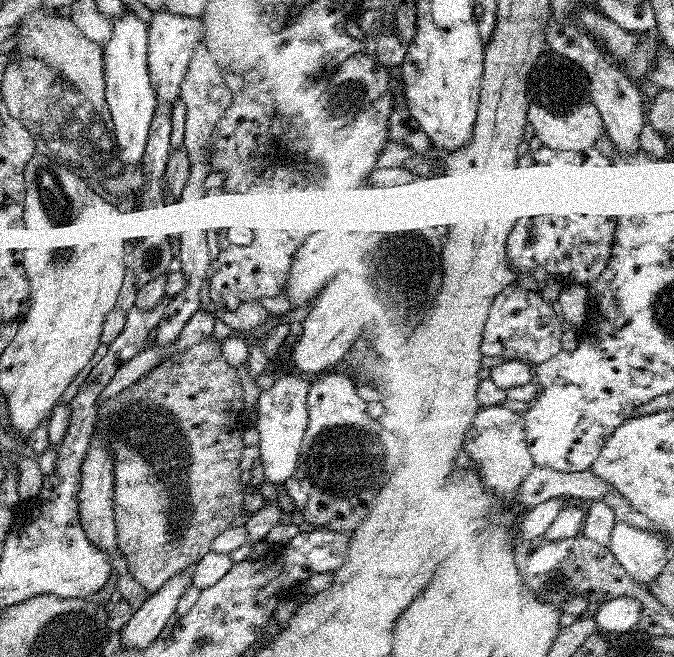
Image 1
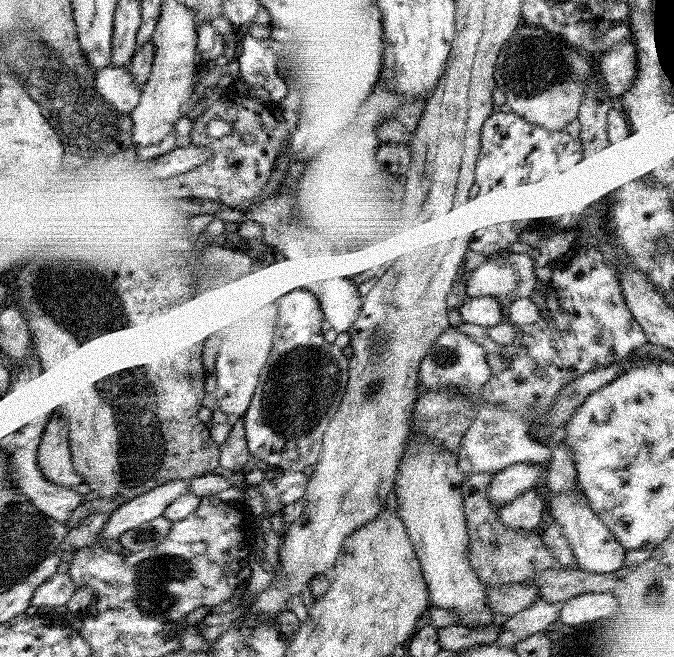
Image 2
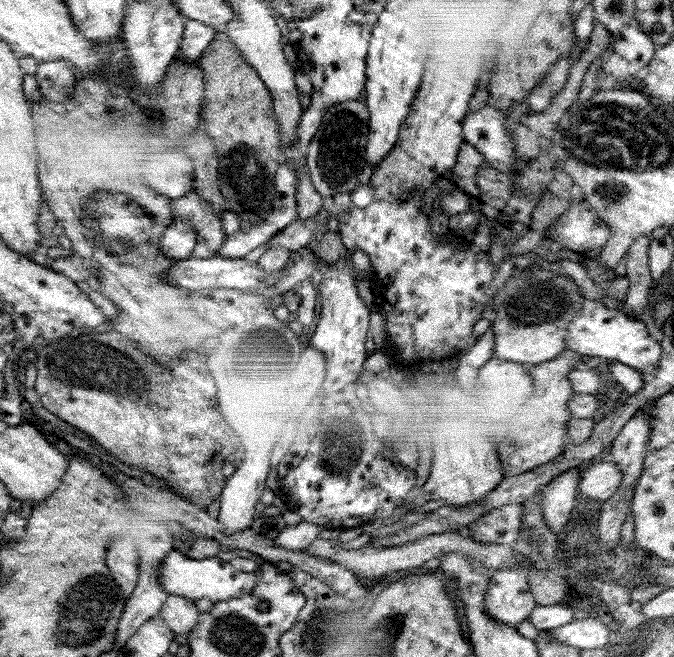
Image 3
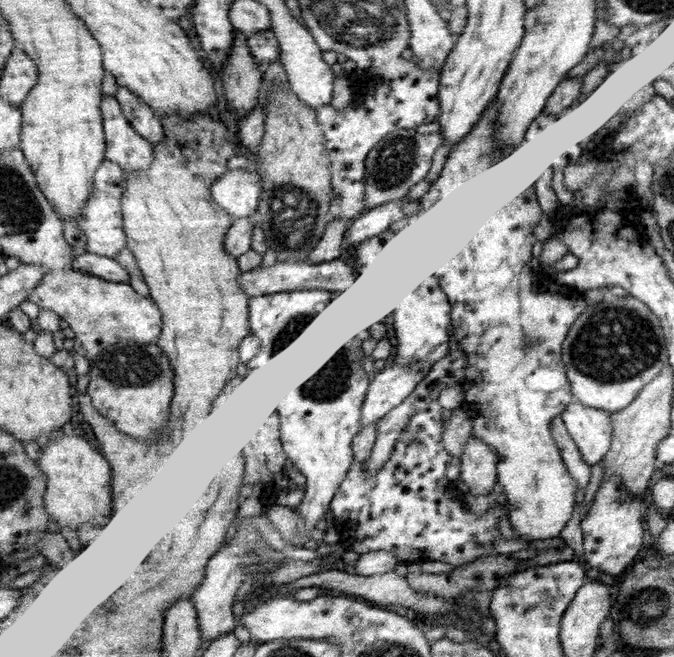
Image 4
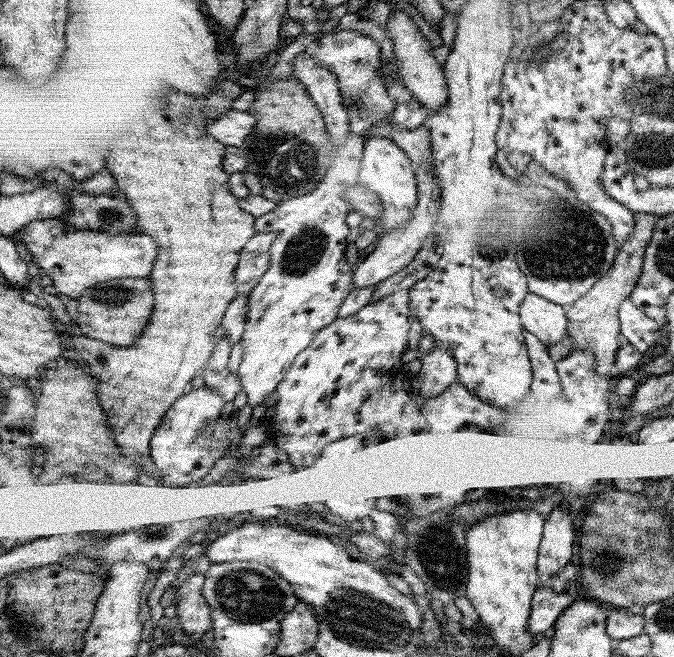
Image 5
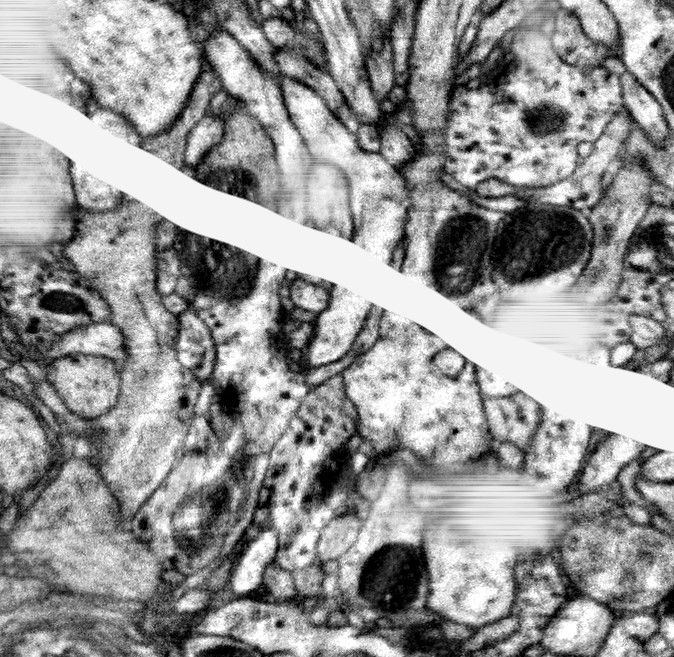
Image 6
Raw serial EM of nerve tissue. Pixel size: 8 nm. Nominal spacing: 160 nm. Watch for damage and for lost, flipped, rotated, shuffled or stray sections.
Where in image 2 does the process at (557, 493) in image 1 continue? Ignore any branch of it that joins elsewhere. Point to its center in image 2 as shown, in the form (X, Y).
(498, 435)

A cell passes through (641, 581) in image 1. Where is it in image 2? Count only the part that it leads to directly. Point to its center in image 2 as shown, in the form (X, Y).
(597, 552)

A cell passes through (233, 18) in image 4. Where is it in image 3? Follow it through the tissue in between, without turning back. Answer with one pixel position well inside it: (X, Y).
(201, 4)

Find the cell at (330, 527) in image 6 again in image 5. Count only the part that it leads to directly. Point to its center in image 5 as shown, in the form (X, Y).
(354, 502)

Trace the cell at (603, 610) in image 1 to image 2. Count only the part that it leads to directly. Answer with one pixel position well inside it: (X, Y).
(583, 609)

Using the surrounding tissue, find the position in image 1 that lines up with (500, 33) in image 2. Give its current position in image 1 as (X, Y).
(533, 56)

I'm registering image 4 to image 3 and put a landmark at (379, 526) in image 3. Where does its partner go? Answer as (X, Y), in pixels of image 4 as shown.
(443, 568)

